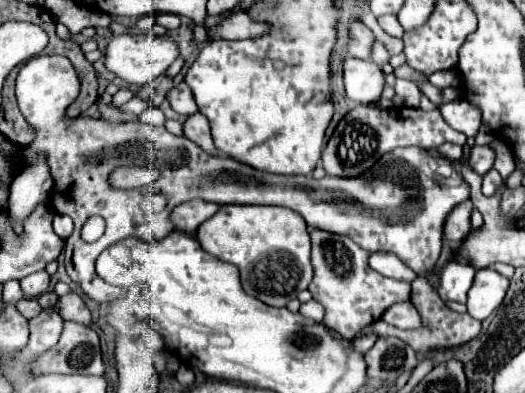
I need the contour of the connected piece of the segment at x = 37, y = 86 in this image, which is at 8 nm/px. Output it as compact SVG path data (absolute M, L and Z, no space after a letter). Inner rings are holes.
M38 55L32 57L30 61L26 61L20 67L18 79L16 79L16 95L18 95L18 107L20 113L26 117L26 121L36 127L36 139L28 145L20 149L20 157L24 159L24 163L28 165L36 153L44 153L46 161L50 165L52 171L52 179L54 183L54 191L52 191L52 207L56 207L58 213L72 217L74 221L74 231L72 235L66 239L66 247L64 247L64 265L66 265L66 273L72 277L72 281L76 281L82 291L98 301L114 301L116 297L120 297L120 289L118 287L110 287L108 283L104 283L96 271L94 271L94 263L98 259L98 255L114 245L116 241L128 237L128 235L136 235L144 241L152 241L152 239L162 239L172 231L172 221L170 221L170 213L174 207L178 207L180 203L186 203L190 199L204 199L204 201L212 201L218 205L276 205L276 207L286 207L292 209L296 213L300 213L306 221L308 227L318 227L318 229L326 229L332 233L340 233L340 235L348 235L352 237L360 247L368 249L368 251L390 251L396 253L410 269L414 269L418 275L424 275L426 271L430 271L434 267L434 263L440 257L440 249L442 249L442 239L444 239L444 219L450 215L450 211L460 205L462 201L470 199L470 187L468 183L462 179L462 175L458 173L458 169L444 157L434 157L430 155L426 149L422 147L402 147L402 149L394 149L390 153L386 153L380 163L376 163L370 171L366 171L360 177L354 179L336 179L336 177L324 177L320 181L312 179L312 175L308 177L284 177L284 175L272 175L272 173L262 173L256 171L244 163L238 163L230 157L212 157L204 151L200 151L200 147L196 143L192 143L186 137L176 137L172 133L168 133L164 127L152 127L146 125L142 121L134 121L134 123L120 123L120 125L112 125L106 123L102 119L90 119L90 117L76 117L76 119L68 119L64 115L64 109L73 103L79 95L80 81L72 63L66 57L58 57L58 55ZM152 151L154 151L154 165L160 169L160 177L156 179L156 183L152 183L150 187L144 187L140 191L144 193L162 193L168 199L168 205L162 213L154 213L152 217L146 219L138 219L138 213L124 213L124 191L112 189L106 183L108 173L114 167L120 165L152 165ZM90 215L100 215L106 221L106 231L104 235L96 241L96 243L84 243L80 239L80 227L82 223L90 217Z

